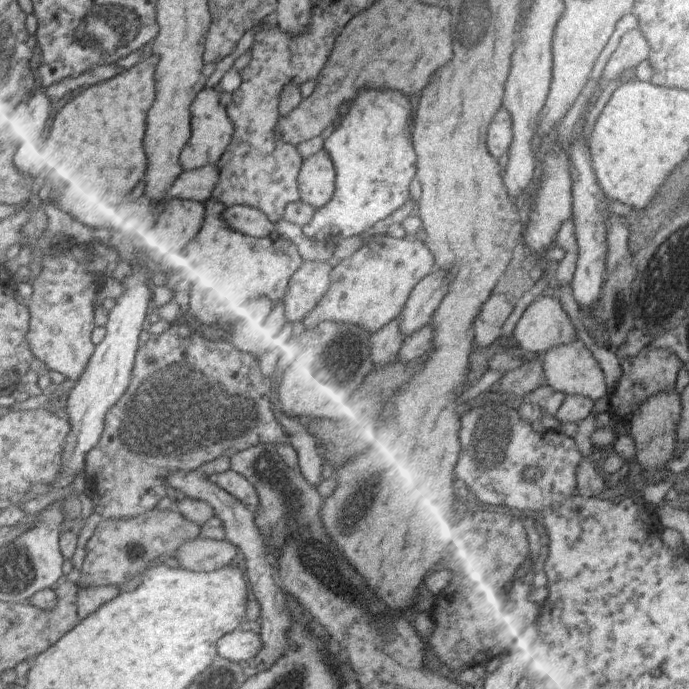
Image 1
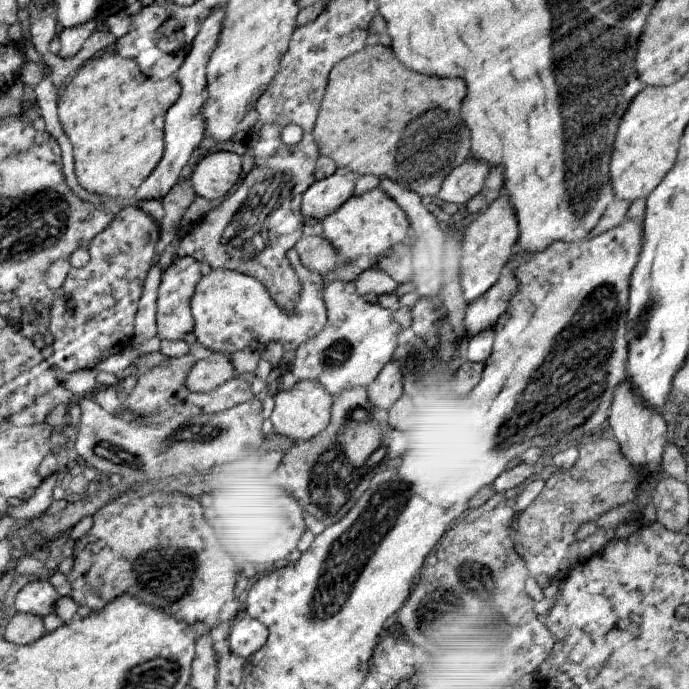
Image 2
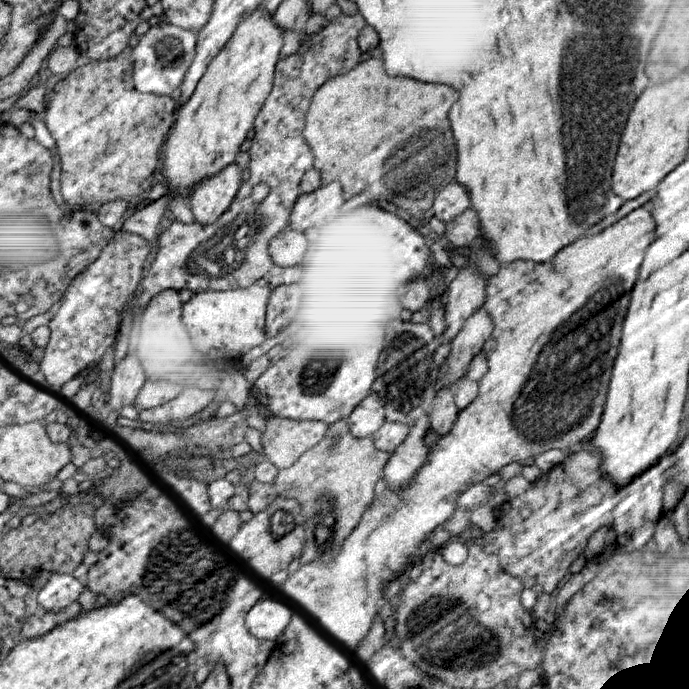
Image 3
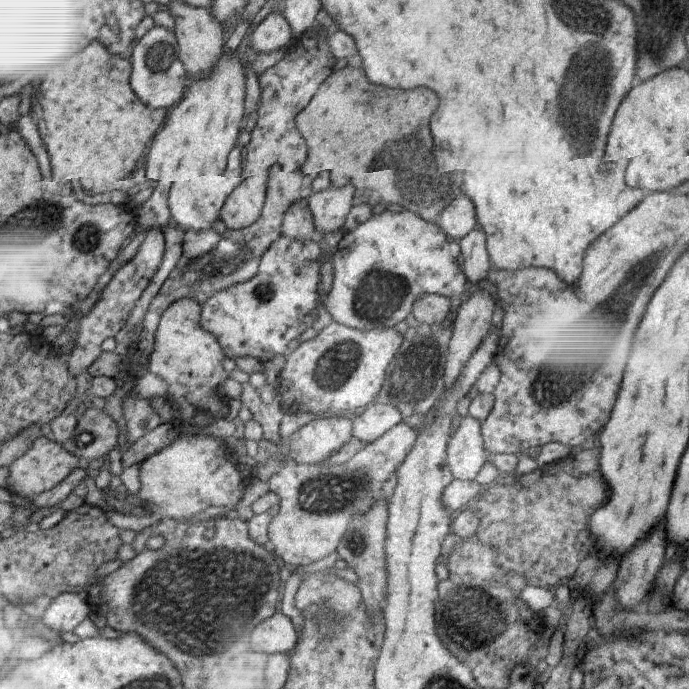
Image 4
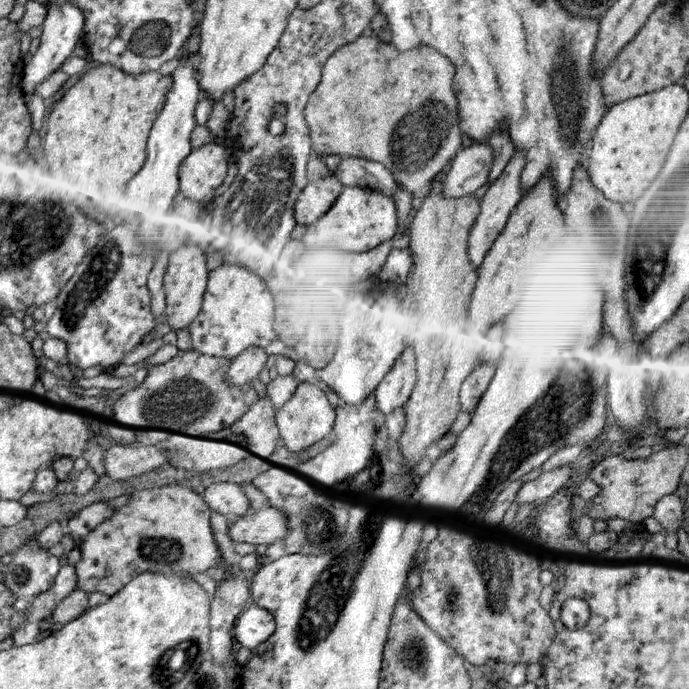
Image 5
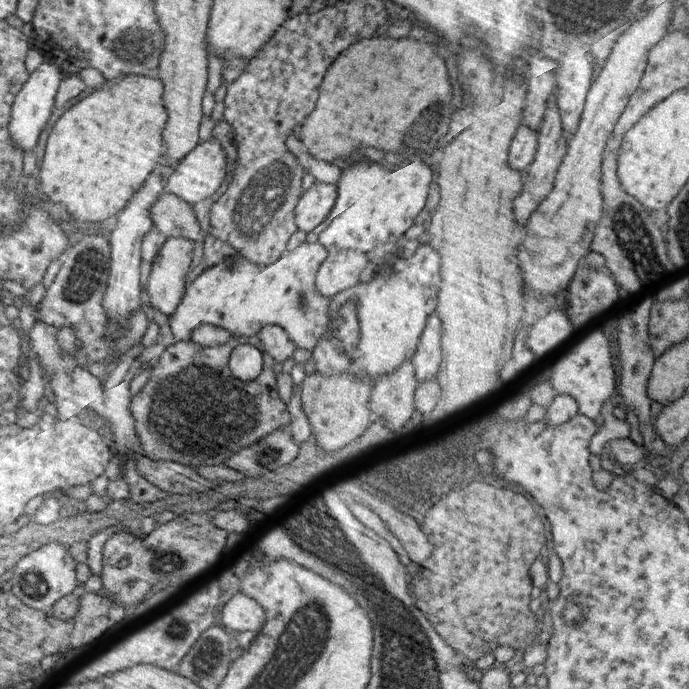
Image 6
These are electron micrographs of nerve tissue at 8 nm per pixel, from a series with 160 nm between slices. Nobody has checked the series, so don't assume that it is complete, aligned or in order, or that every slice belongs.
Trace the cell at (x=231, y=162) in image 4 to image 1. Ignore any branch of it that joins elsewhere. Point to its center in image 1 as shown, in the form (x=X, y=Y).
(x=211, y=131)

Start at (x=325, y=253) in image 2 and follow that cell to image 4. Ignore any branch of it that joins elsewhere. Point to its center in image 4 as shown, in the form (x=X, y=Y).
(x=297, y=223)

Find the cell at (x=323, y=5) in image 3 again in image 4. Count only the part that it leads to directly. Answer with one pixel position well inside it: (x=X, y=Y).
(x=301, y=5)

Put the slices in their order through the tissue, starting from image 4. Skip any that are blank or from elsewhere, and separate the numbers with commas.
4, 3, 2, 5, 6, 1

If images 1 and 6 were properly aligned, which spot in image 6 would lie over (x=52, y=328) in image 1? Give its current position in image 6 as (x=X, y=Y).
(x=41, y=342)

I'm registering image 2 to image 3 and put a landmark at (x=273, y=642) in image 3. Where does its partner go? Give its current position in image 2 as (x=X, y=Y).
(x=260, y=657)

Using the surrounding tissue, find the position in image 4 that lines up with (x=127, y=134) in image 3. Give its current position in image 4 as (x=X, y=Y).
(x=120, y=127)

